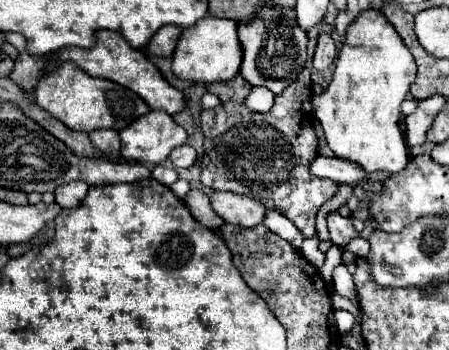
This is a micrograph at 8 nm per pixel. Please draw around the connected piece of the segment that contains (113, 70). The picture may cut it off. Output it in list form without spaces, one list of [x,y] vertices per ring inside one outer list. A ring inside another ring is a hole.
[[[99,31],[97,33],[97,43],[91,49],[79,49],[79,47],[69,47],[69,49],[61,49],[59,53],[51,55],[53,63],[61,63],[61,61],[73,61],[77,65],[81,65],[81,69],[85,69],[89,75],[93,77],[103,77],[109,79],[113,83],[119,83],[127,89],[133,89],[151,109],[163,109],[169,115],[177,115],[185,109],[187,97],[175,89],[173,85],[167,83],[167,79],[161,75],[161,71],[149,61],[149,57],[139,51],[133,49],[121,33],[117,31]]]

